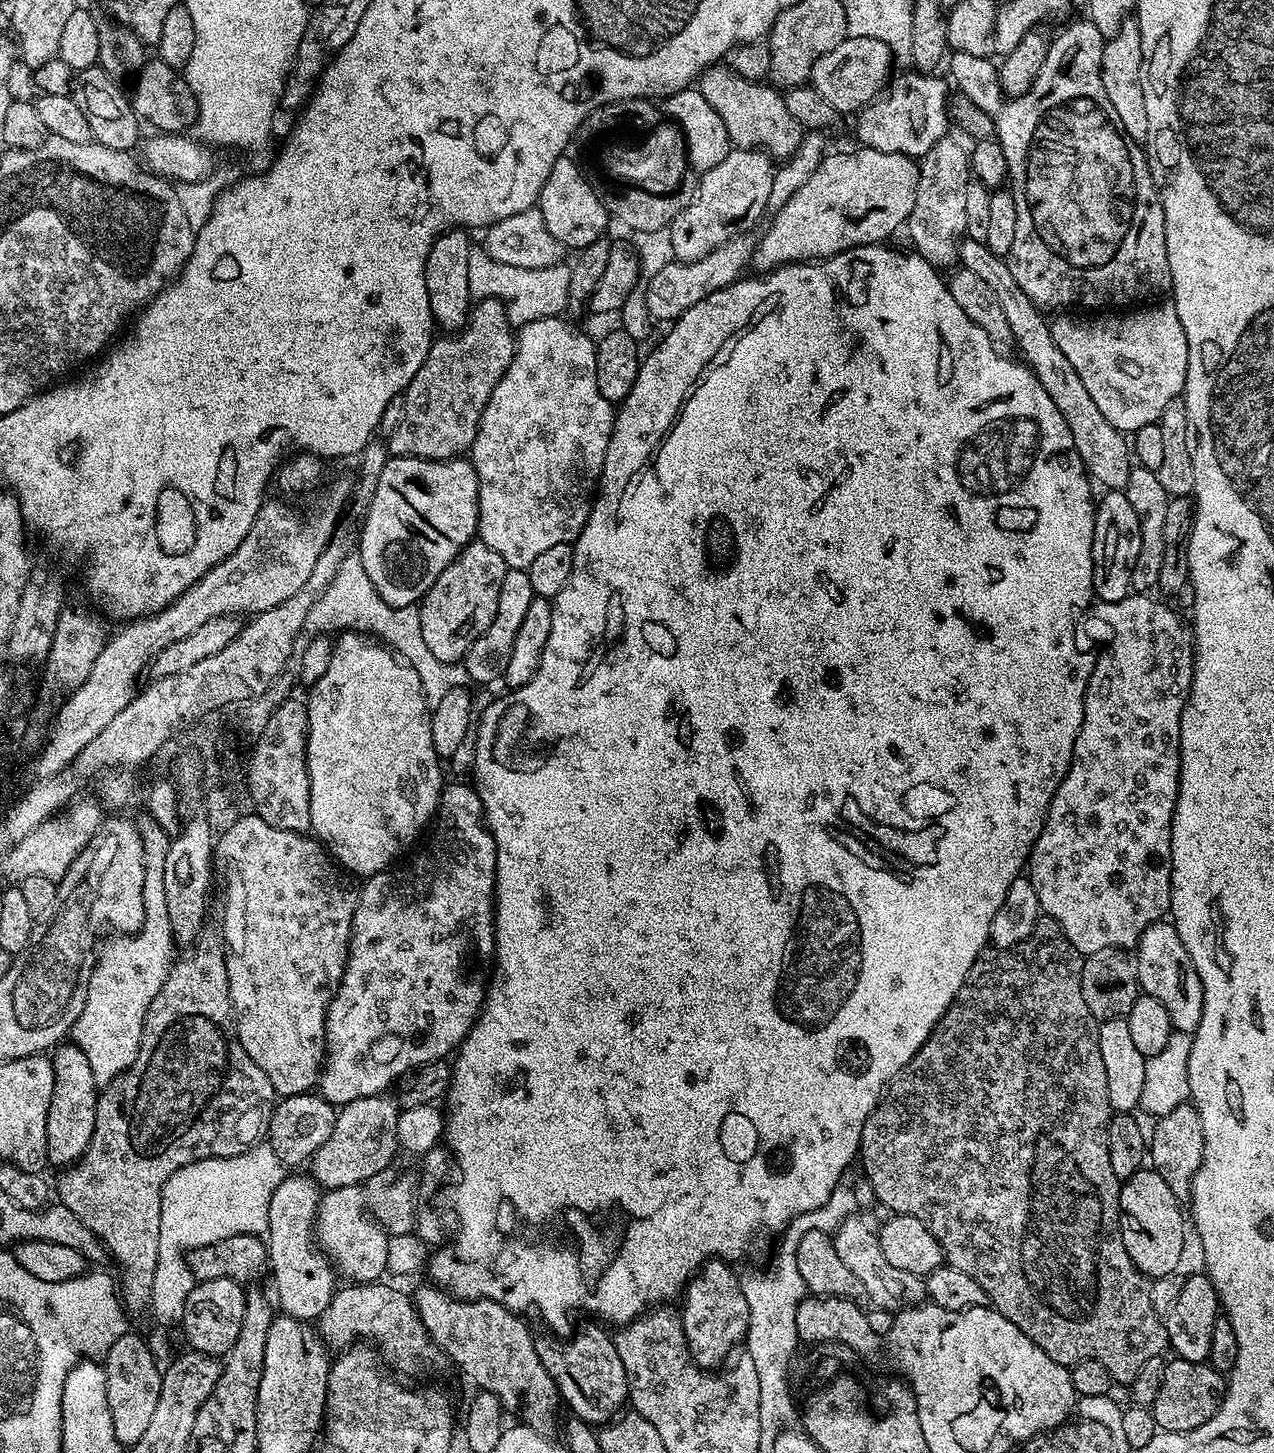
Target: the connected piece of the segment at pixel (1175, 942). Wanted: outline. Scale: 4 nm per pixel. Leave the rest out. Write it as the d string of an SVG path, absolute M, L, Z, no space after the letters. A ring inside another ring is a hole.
M1167 919L1153 922L1136 943L1134 959L1141 993L1158 998L1158 1002L1166 1006L1166 1014L1170 1014L1175 1031L1195 1033L1202 1020L1202 982L1194 962L1190 962L1190 954L1186 954L1186 946L1182 946L1182 938L1178 938L1176 927Z

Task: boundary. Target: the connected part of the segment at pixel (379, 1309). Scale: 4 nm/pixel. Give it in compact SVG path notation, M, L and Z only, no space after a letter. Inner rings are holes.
M353 1283L351 1286L344 1286L348 1288L341 1287L330 1306L326 1306L326 1310L320 1315L320 1337L332 1350L343 1350L357 1342L371 1342L378 1349L379 1355L397 1373L412 1372L415 1368L438 1367L446 1360L445 1353L428 1335L413 1297L384 1283Z

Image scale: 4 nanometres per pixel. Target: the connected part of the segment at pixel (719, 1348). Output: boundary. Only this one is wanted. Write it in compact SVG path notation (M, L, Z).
M708 1260L688 1281L683 1300L684 1337L692 1361L705 1370L719 1369L737 1351L735 1348L745 1343L750 1326L749 1307L739 1285L737 1269L726 1260Z

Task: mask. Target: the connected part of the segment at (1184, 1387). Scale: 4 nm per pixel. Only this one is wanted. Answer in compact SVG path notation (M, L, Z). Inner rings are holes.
M1179 1358L1169 1359L1164 1366L1158 1398L1154 1398L1150 1405L1157 1429L1162 1432L1194 1430L1194 1426L1210 1422L1210 1418L1214 1418L1218 1406L1224 1400L1225 1387L1225 1377L1212 1369L1211 1364L1199 1364Z

